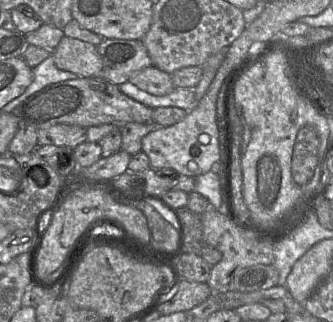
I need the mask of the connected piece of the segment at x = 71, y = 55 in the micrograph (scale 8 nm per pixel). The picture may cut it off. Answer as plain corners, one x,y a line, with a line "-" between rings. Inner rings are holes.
63,37
51,53
56,67
79,77
99,77
102,59
97,46
81,40

